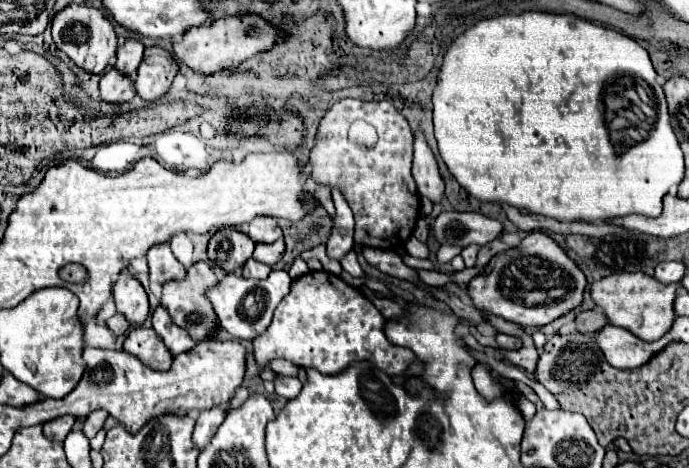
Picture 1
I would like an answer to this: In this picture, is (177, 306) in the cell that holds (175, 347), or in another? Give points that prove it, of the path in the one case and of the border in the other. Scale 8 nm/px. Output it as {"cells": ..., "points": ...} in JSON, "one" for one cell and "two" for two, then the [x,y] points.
{"cells":"two","points":[[160,306],[163,306],[168,311],[173,323],[176,323],[181,329],[188,331],[188,334],[196,340],[196,344]]}

